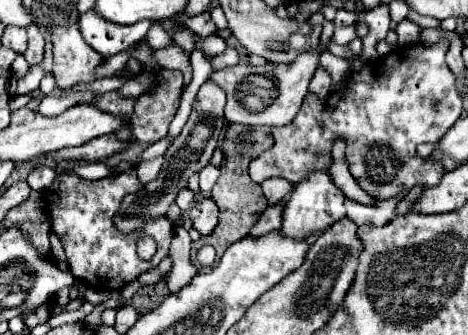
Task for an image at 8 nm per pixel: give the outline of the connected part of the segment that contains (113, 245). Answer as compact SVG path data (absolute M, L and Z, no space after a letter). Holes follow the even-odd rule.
M56 168L56 172L58 172L58 178L52 182L50 188L42 192L42 196L48 206L48 218L50 218L52 230L60 238L66 238L64 250L74 278L82 278L82 282L98 290L106 290L106 292L120 290L128 282L136 280L148 268L158 266L160 260L168 256L168 248L172 240L172 224L166 218L152 220L142 228L142 234L130 234L130 236L120 234L112 226L112 216L116 214L122 198L142 188L142 182L136 178L134 170L126 170L122 174L110 174L94 182L72 174L64 174L64 168ZM138 236L150 236L158 244L158 250L150 262L138 258L136 254Z

